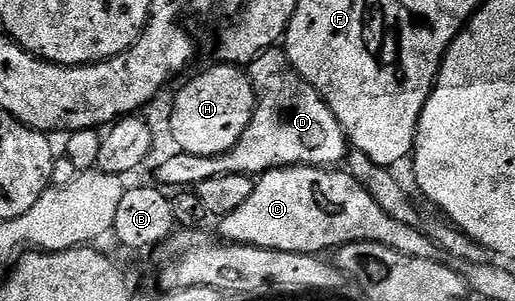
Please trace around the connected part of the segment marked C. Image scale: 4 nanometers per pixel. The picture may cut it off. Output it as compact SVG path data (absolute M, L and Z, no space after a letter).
M290 165L271 169L255 181L253 195L249 195L249 199L245 199L245 203L241 203L237 211L229 211L229 215L218 218L217 225L220 233L218 236L224 242L232 245L252 245L269 251L323 255L326 254L326 249L335 251L354 241L372 241L389 247L401 255L409 255L409 259L429 259L444 263L452 260L449 251L443 250L429 235L393 219L392 215L373 199L373 195L351 173L339 167Z

